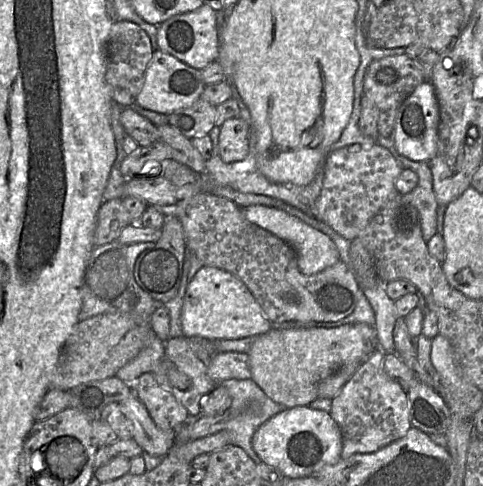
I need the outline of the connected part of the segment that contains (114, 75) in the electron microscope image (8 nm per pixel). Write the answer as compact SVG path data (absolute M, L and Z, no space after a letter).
M117 20L112 25L106 45L105 80L109 85L112 100L120 106L136 103L153 52L148 34L139 25L125 20Z

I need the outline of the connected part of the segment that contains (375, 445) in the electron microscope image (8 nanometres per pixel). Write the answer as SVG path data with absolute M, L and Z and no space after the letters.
M374 349L332 399L330 415L341 430L342 459L354 454L374 453L403 438L412 427L407 392L384 371L386 354L380 349Z

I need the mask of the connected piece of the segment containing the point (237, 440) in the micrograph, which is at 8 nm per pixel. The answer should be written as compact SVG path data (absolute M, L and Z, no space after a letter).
M231 379L220 384L227 388L232 398L229 412L233 414L233 417L224 429L230 436L230 445L242 448L256 464L262 462L252 447L252 437L264 422L287 409L287 407L269 398L252 379Z

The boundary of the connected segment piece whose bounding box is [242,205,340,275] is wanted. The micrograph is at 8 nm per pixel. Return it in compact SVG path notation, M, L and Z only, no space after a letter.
M250 205L242 208L247 220L290 244L297 254L298 268L304 275L313 275L340 261L340 254L329 236L311 227L295 216L264 205Z

